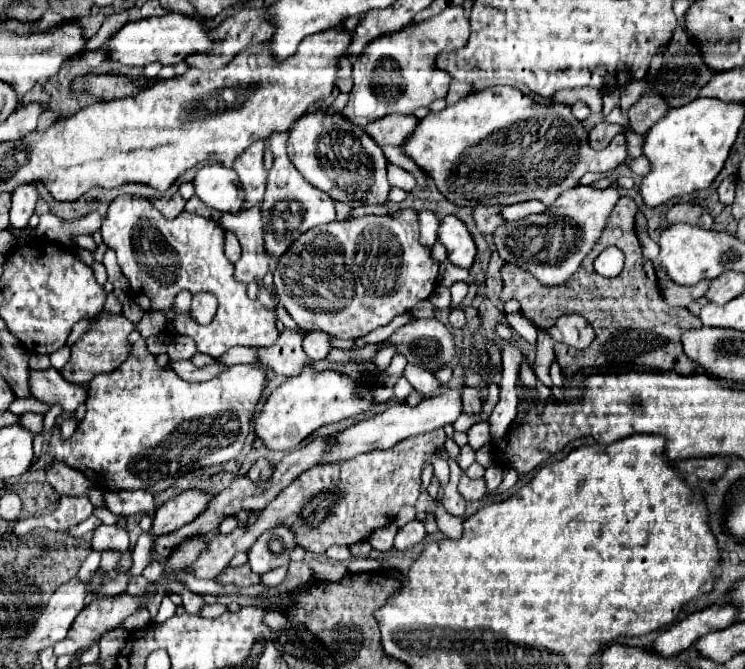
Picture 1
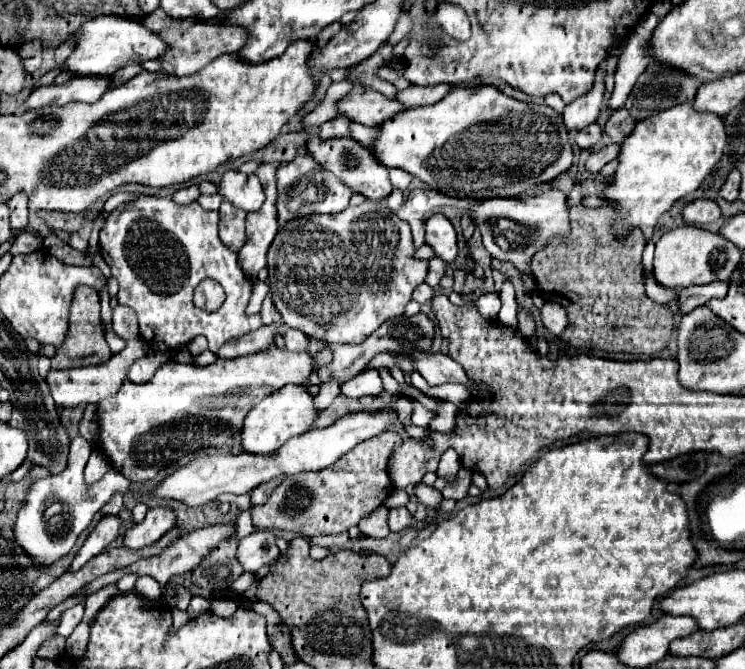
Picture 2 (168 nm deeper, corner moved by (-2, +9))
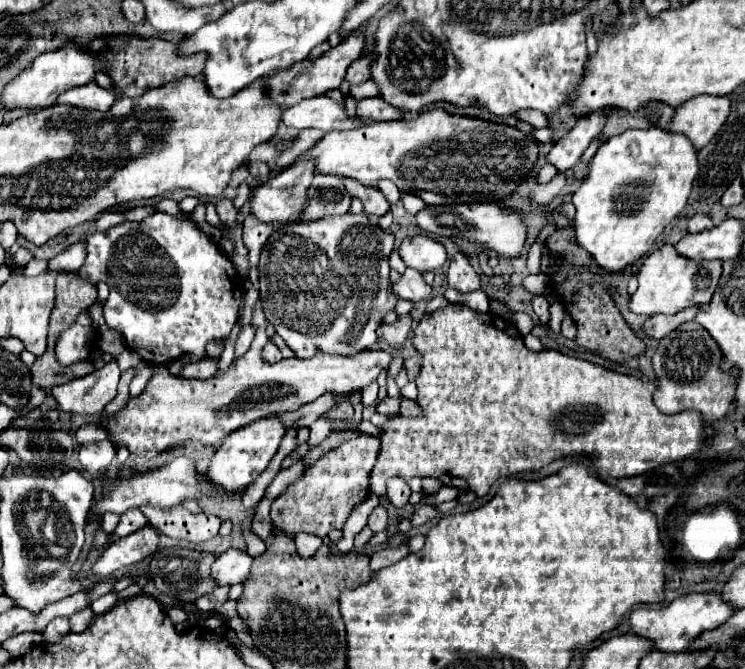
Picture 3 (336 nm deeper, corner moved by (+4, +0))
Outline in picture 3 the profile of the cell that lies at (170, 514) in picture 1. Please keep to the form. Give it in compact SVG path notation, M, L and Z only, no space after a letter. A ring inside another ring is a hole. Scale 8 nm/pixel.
M151 525L139 529L123 539L117 539L97 559L97 563L93 565L93 575L97 579L115 577L115 575L123 573L129 565L135 565L141 559L149 557L157 549L157 543L159 543L159 535Z

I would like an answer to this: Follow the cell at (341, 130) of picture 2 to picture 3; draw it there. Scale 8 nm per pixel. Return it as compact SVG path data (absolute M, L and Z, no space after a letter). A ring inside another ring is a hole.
M303 155L297 159L297 163L293 167L285 169L281 175L267 181L263 187L259 187L255 191L255 197L251 203L253 215L265 223L295 223L295 221L299 221L299 215L303 213L303 209L309 203L307 191L311 187L311 181L313 181L313 161L309 161Z

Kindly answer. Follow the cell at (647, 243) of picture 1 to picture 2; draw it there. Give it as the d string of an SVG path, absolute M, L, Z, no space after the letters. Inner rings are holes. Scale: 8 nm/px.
M687 102L639 120L633 134L621 144L621 188L611 182L603 192L617 210L613 225L617 238L625 238L633 226L637 226L651 240L659 216L669 210L675 200L697 190L705 176L719 164L725 142L727 128L723 118L699 112Z

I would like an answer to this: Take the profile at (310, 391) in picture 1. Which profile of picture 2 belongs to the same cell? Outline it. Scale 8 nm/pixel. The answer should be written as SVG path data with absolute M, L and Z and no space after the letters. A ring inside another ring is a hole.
M287 384L273 394L267 394L257 406L253 406L243 422L243 450L249 454L267 454L279 450L289 438L303 434L313 428L313 422L319 418L321 410L315 406L315 394L307 386Z

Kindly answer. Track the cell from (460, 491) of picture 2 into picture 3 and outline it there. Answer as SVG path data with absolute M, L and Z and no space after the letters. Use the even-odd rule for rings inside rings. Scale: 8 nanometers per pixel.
M417 505L415 507L415 515L411 517L411 527L421 527L423 523L427 523L427 521L431 521L433 517L437 517L439 513L437 513L437 509L433 507L433 505Z

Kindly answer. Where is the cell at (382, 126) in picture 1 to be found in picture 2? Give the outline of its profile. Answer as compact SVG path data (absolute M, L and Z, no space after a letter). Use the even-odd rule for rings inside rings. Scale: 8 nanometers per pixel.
M351 90L339 104L339 112L349 114L353 122L363 126L381 126L385 120L393 118L395 114L407 110L405 104L397 100L389 100L375 90Z

